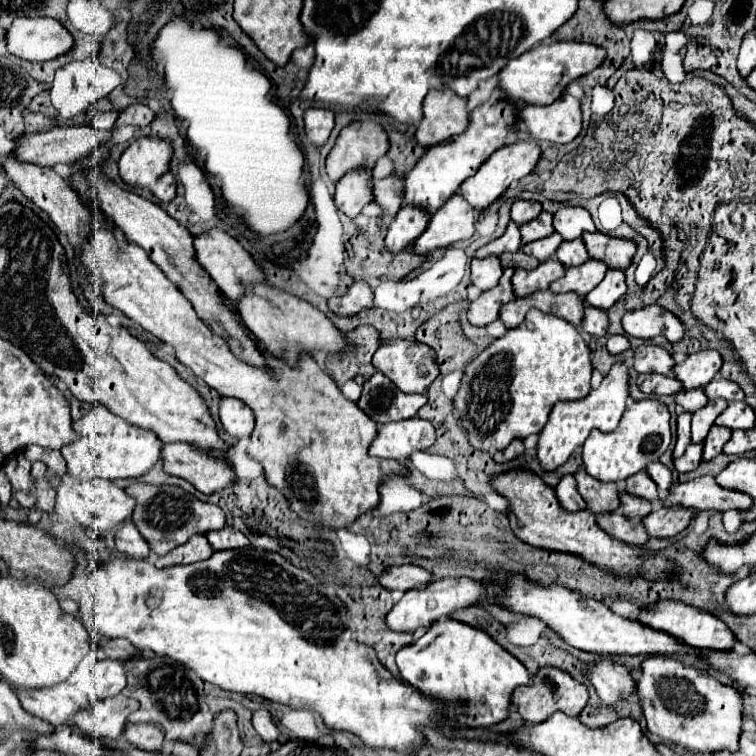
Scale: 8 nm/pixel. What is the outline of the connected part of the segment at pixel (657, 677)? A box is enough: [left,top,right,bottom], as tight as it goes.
[635,655,741,753]

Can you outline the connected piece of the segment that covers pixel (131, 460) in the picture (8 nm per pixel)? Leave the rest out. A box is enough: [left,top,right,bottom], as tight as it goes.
[61,405,161,483]

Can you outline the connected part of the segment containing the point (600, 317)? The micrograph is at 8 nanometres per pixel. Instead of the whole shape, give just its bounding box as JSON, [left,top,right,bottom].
[583,305,607,337]

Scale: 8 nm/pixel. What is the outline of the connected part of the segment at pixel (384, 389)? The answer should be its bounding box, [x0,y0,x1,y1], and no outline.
[359,371,427,423]

